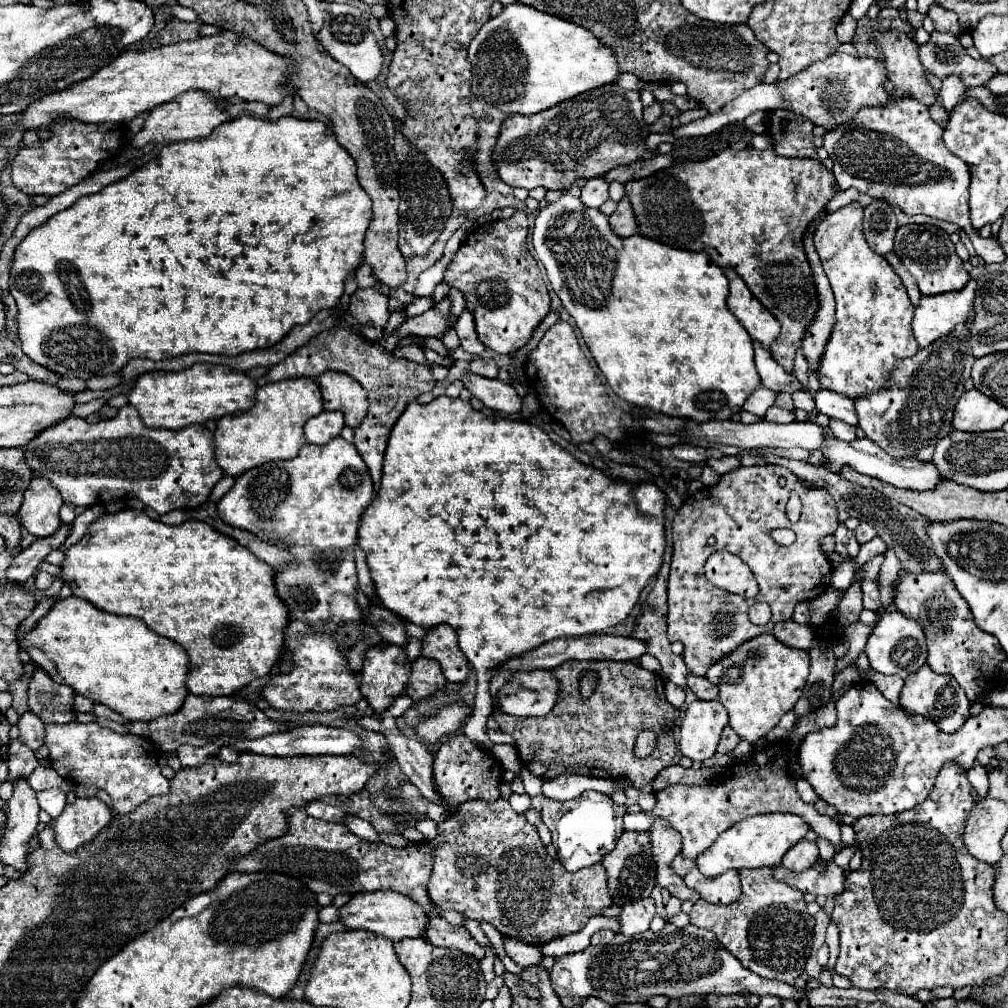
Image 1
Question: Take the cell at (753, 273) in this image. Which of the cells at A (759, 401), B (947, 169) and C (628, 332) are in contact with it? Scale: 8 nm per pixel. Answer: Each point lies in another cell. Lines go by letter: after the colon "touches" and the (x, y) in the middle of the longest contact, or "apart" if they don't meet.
A: apart
B: touches (834, 179)
C: touches (683, 248)

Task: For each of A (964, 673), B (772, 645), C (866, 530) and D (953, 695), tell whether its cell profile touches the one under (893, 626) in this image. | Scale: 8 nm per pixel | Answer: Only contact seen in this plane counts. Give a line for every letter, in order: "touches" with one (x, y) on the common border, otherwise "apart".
A: touches (921, 629)
B: apart
C: apart
D: touches (915, 672)

